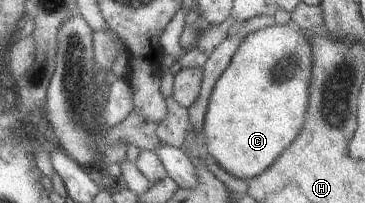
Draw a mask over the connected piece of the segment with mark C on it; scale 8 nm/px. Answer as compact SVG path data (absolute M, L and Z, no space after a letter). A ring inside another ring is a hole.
M295 24L273 25L253 33L217 83L203 135L210 157L235 177L248 182L269 170L306 127L313 73L314 49L309 37Z

